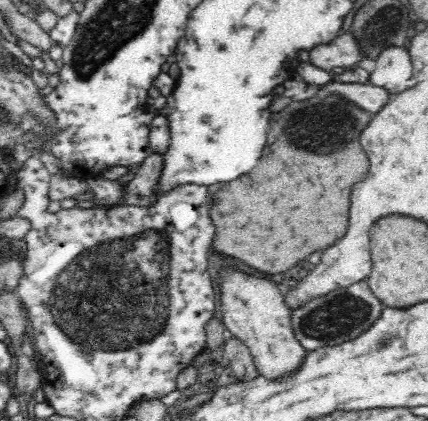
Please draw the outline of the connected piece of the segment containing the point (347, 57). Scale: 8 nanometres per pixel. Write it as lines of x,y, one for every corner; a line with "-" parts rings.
348,28
331,43
318,45
309,52
309,61
326,71
354,68
363,59
357,37

